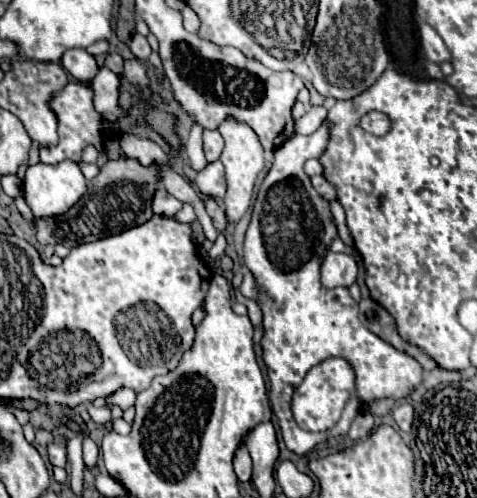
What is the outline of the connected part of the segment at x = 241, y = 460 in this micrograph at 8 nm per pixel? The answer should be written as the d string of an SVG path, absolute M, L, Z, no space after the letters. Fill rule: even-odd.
M239 446L239 450L235 452L235 474L241 482L249 482L251 480L251 474L253 474L253 462L251 462L251 456L247 452L245 446Z

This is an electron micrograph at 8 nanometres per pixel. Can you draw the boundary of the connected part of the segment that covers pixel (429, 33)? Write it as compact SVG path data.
M419 24L419 34L421 34L421 48L423 48L427 60L431 60L435 64L451 62L451 54L447 50L447 46L443 44L441 36L429 24Z

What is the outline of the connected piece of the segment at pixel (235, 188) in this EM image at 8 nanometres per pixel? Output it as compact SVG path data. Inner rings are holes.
M225 120L219 126L219 132L225 140L225 148L223 148L223 154L219 160L223 162L225 172L227 172L227 194L223 198L223 208L225 208L225 216L229 222L239 222L239 218L245 214L245 210L251 204L255 178L263 170L263 164L265 164L263 148L261 148L255 132L251 132L251 128L247 128L247 124L239 124L237 120Z

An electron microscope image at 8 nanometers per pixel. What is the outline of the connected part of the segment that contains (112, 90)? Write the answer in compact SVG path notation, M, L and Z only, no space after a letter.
M101 68L97 78L91 82L93 86L93 106L99 114L107 116L111 122L117 122L123 114L121 114L121 106L119 106L119 78L109 70L109 68Z

